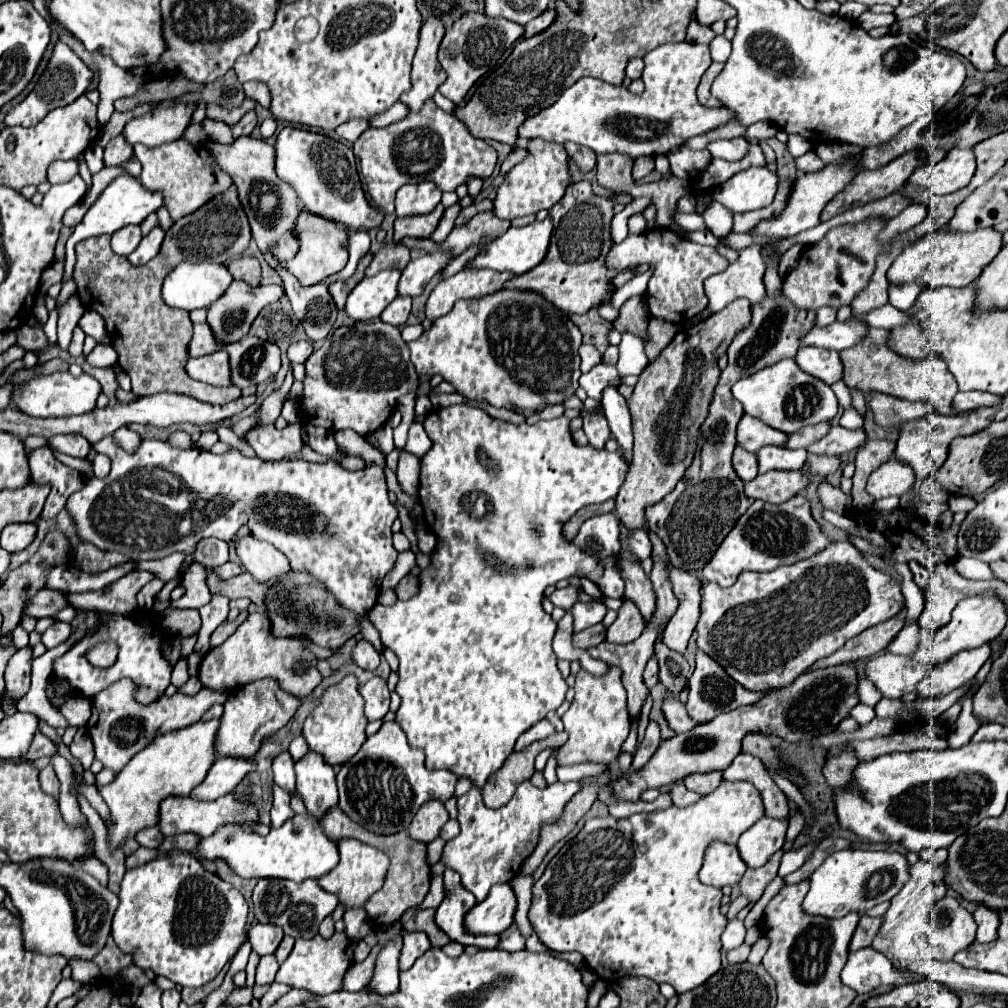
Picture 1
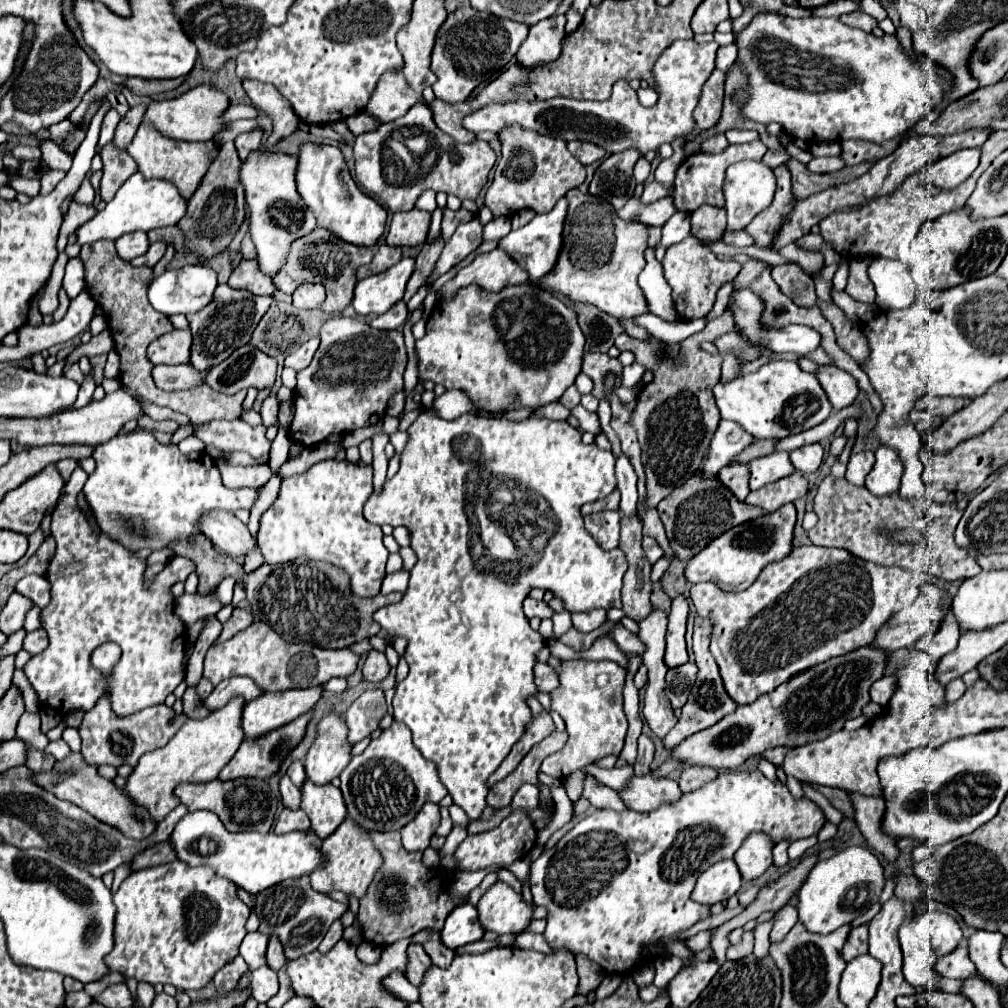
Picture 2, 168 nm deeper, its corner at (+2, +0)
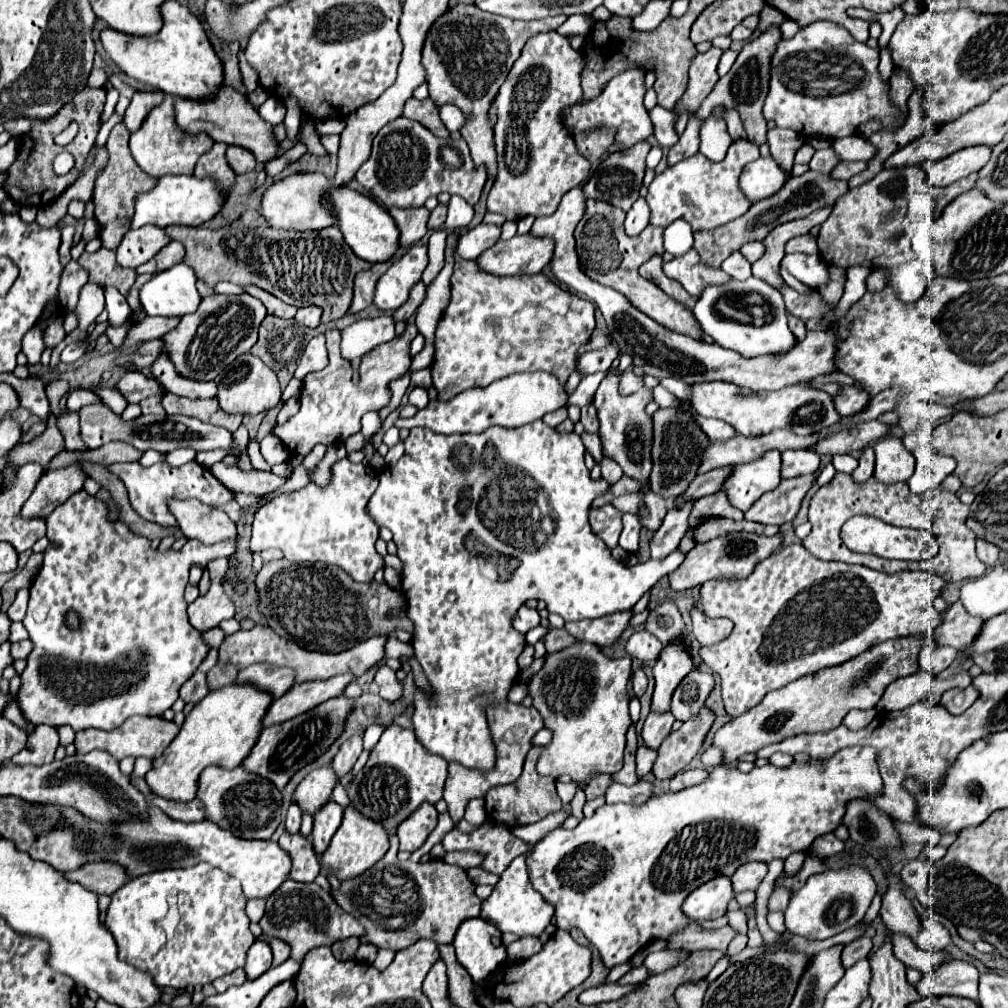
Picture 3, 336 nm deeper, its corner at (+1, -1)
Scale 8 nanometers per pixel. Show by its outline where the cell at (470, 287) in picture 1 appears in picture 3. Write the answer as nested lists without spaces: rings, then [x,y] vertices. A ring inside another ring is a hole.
[[[516,235],[508,241],[498,241],[492,249],[486,249],[478,259],[478,267],[484,273],[504,275],[534,275],[540,273],[552,257],[552,241],[536,239],[532,235]]]

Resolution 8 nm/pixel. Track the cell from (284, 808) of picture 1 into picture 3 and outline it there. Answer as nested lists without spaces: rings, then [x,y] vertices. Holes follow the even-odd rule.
[[[284,831],[284,835],[280,837],[278,843],[292,857],[290,879],[312,883],[318,877],[318,873],[320,873],[318,855],[316,855],[316,851],[312,847],[312,841],[308,837],[304,837],[302,833]]]

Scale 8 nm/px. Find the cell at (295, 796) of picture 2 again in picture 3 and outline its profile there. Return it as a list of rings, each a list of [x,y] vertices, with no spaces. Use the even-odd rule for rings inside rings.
[[[292,801],[290,809],[288,809],[288,815],[286,815],[286,831],[298,831],[300,829],[300,819],[302,819],[302,811],[300,807],[296,805],[296,801]]]

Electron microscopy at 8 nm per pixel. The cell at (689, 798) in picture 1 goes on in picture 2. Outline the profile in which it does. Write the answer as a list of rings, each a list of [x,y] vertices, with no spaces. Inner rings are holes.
[[[653,774],[633,776],[629,784],[619,790],[619,798],[635,812],[651,812],[663,804],[671,804],[681,798],[681,790],[671,778],[657,778]]]

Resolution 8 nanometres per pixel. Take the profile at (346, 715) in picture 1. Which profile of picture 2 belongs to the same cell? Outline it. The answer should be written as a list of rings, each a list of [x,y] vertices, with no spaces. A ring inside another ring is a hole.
[[[329,714],[319,722],[319,736],[305,758],[307,780],[329,784],[351,762],[351,744],[347,744],[347,724],[343,716]]]

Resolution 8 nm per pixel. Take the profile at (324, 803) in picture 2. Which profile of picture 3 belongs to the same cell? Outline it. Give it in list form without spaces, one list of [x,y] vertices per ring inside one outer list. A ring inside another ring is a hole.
[[[336,801],[324,803],[316,813],[314,813],[314,829],[312,829],[312,845],[316,847],[316,853],[324,853],[332,835],[342,823],[344,807],[338,805]]]

